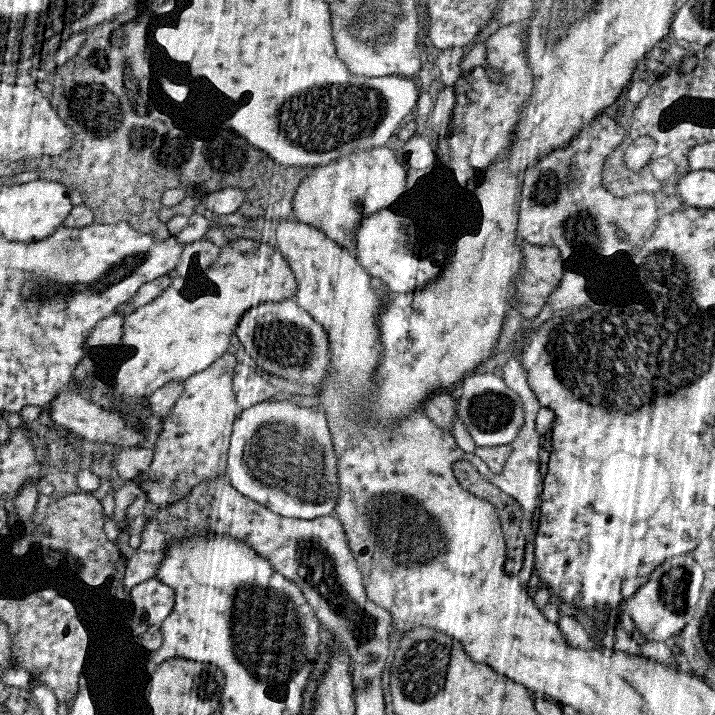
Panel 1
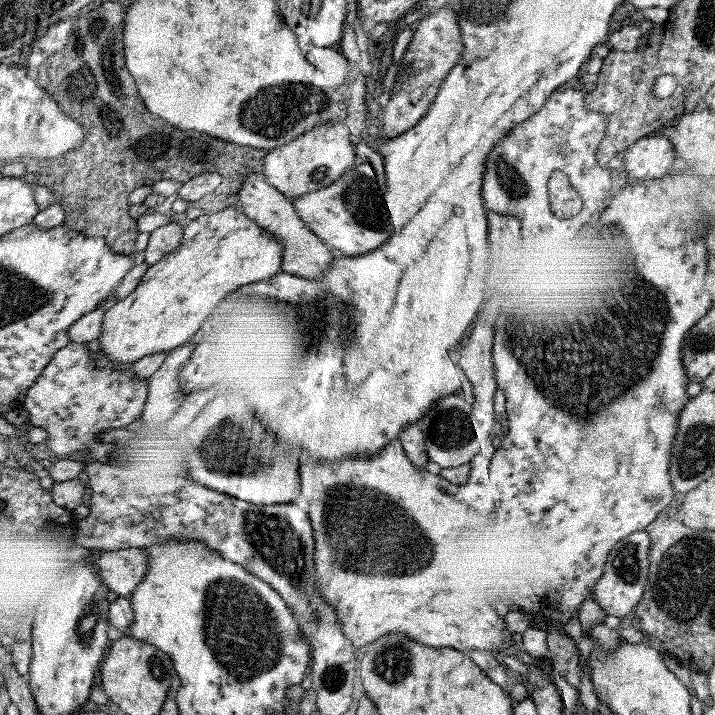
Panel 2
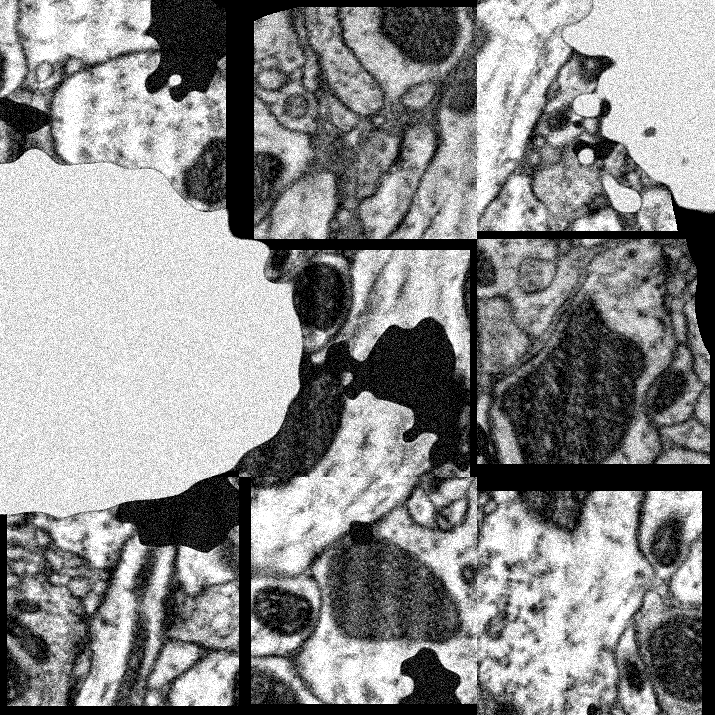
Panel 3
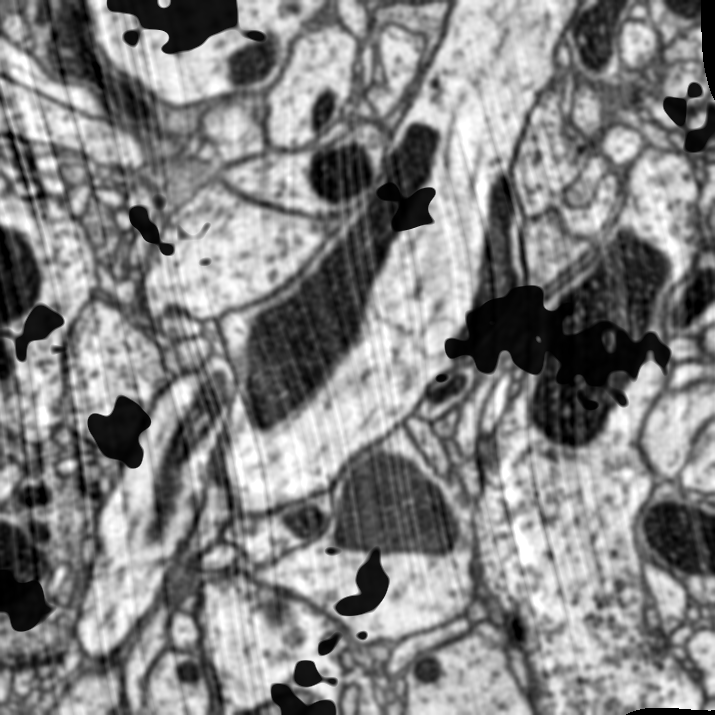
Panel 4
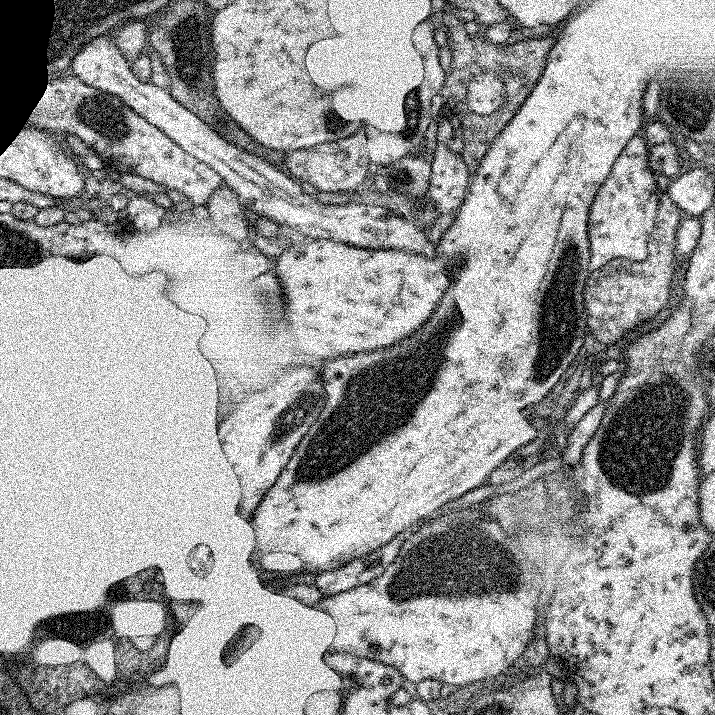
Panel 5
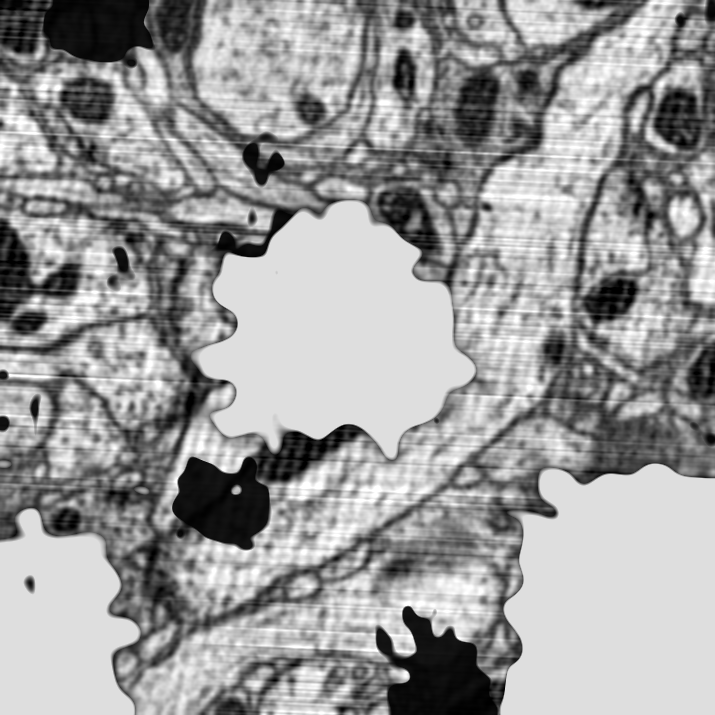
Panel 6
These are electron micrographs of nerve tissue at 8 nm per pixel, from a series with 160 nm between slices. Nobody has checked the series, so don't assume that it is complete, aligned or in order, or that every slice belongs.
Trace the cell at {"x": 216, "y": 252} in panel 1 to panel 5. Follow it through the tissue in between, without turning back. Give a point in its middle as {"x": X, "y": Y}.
{"x": 224, "y": 207}

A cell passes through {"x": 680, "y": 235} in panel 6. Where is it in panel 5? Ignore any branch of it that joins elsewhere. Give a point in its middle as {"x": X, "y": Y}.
{"x": 693, "y": 192}

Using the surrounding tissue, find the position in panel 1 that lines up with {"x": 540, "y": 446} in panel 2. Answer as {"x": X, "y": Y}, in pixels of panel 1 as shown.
{"x": 580, "y": 463}

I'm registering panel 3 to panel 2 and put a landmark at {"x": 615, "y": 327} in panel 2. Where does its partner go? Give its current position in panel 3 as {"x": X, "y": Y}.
{"x": 604, "y": 381}

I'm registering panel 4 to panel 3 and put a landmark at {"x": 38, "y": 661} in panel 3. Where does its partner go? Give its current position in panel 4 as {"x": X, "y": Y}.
{"x": 48, "y": 546}

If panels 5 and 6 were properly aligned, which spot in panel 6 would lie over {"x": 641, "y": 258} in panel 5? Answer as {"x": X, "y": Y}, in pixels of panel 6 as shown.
{"x": 643, "y": 277}

